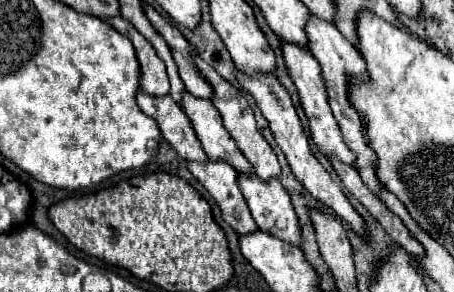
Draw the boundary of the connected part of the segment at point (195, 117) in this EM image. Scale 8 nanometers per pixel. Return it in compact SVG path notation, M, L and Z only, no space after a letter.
M183 90L181 108L191 120L201 148L205 150L209 160L229 160L229 164L237 168L237 172L253 172L253 166L239 152L235 140L231 140L229 132L223 128L223 120L209 100L195 98L191 92Z

